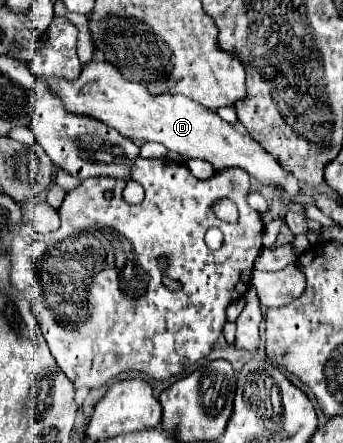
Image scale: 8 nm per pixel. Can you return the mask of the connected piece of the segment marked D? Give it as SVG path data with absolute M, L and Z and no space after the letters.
M92 60L82 66L82 74L78 76L78 80L66 82L62 78L48 78L48 86L50 86L50 90L54 90L62 98L68 112L94 116L96 120L106 122L108 126L116 128L122 136L128 136L130 140L160 142L170 152L178 152L184 158L184 162L196 160L196 158L210 162L214 166L214 172L222 172L228 168L246 170L262 186L274 186L290 196L298 196L302 192L302 184L294 176L290 176L290 170L284 170L284 166L280 166L280 162L278 162L278 158L274 158L274 154L264 150L264 146L260 142L254 142L254 138L250 138L246 132L242 134L238 128L224 122L214 110L206 110L202 104L198 104L182 94L150 94L142 84L134 84L134 82L124 80L122 74L108 62L94 62Z

